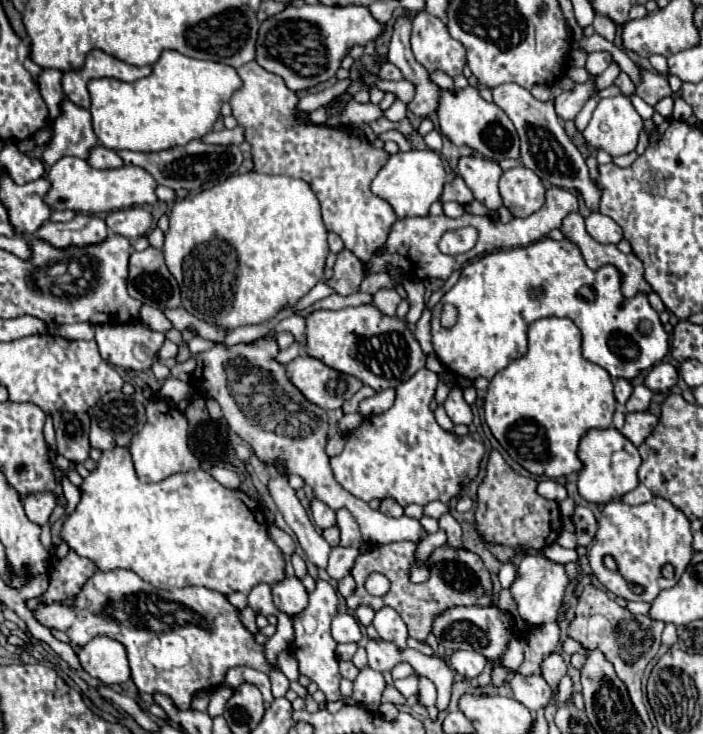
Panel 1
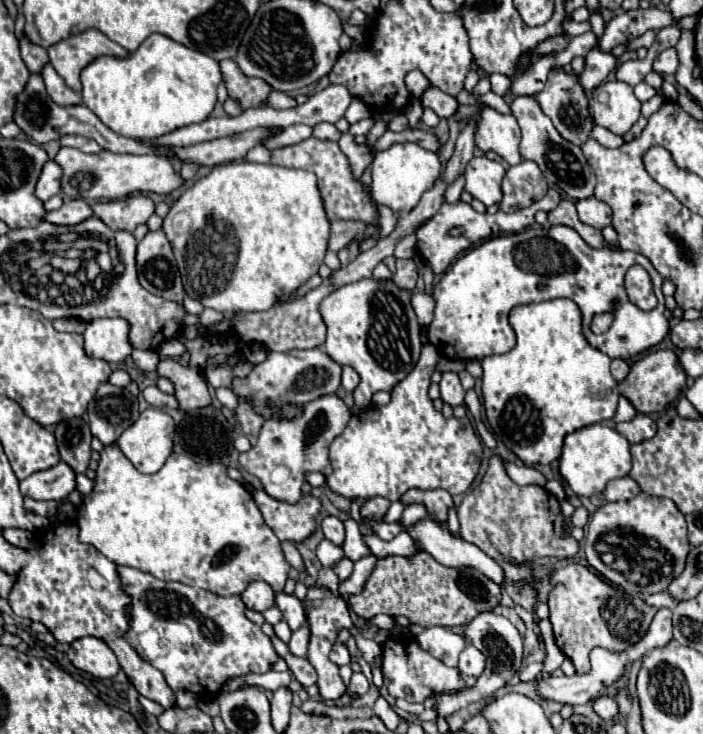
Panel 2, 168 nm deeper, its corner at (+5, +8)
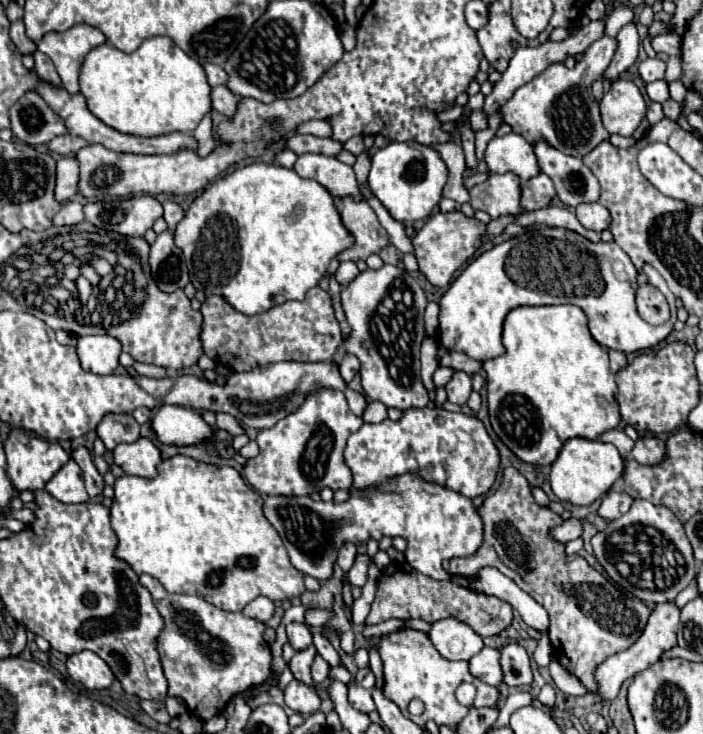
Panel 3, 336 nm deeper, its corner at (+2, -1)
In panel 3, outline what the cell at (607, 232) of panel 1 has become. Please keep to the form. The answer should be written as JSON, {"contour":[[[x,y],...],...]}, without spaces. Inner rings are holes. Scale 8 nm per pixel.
{"contour":[[[583,202],[577,206],[575,210],[579,222],[595,232],[603,232],[605,228],[609,228],[609,210],[605,210],[605,206],[601,206],[599,202]]]}

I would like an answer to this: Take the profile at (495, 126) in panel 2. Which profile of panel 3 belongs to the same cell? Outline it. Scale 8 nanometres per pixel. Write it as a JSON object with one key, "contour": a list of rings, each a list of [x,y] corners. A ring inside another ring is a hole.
{"contour":[[[515,132],[489,140],[485,162],[491,174],[515,172],[521,180],[529,180],[541,172],[533,146],[529,146],[529,142]]]}

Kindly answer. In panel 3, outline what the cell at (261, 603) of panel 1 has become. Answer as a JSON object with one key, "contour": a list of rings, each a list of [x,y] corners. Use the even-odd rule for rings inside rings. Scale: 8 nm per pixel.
{"contour":[[[255,598],[253,602],[249,602],[243,608],[243,614],[249,618],[255,618],[259,622],[267,622],[271,618],[273,610],[275,610],[275,604],[269,598]]]}

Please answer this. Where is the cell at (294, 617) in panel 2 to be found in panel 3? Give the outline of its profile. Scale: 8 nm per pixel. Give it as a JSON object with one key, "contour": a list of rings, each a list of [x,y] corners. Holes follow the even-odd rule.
{"contour":[[[291,622],[287,624],[287,640],[295,650],[305,650],[311,644],[311,632],[305,624]]]}

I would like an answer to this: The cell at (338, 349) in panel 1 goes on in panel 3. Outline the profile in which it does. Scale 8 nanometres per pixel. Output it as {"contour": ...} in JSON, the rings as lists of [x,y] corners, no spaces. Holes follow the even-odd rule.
{"contour":[[[383,264],[379,270],[363,270],[341,292],[341,304],[351,324],[351,336],[343,348],[361,360],[361,384],[369,400],[379,400],[387,408],[425,408],[427,390],[419,376],[419,348],[423,342],[425,292],[417,280],[401,266]]]}

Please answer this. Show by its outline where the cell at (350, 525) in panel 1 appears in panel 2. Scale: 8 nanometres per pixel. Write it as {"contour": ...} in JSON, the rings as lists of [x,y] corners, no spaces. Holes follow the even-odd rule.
{"contour":[[[346,519],[344,527],[346,527],[346,539],[344,539],[344,545],[342,545],[344,547],[344,555],[348,559],[352,559],[352,561],[368,555],[370,551],[362,541],[362,533],[358,529],[358,523],[354,519]]]}

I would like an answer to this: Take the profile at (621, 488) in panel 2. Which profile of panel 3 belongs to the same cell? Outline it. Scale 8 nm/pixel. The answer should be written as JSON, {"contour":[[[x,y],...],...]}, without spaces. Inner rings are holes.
{"contour":[[[611,490],[611,492],[607,492],[607,494],[603,496],[603,502],[601,502],[601,506],[599,506],[597,512],[599,512],[599,516],[601,516],[603,520],[611,522],[611,520],[623,516],[623,514],[629,510],[631,502],[633,502],[633,498],[631,498],[629,494]]]}

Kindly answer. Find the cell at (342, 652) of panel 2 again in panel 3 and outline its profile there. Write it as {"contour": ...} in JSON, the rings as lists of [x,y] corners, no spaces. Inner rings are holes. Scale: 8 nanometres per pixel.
{"contour":[[[313,634],[313,644],[317,648],[317,652],[331,664],[331,666],[339,666],[339,654],[337,650],[331,646],[331,642],[323,636],[323,634]]]}

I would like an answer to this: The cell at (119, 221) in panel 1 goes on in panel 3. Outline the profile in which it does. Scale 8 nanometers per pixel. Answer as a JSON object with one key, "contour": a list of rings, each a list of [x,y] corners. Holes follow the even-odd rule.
{"contour":[[[153,196],[129,200],[89,202],[83,206],[85,218],[103,230],[113,230],[123,236],[143,236],[157,218],[163,216],[163,206]]]}

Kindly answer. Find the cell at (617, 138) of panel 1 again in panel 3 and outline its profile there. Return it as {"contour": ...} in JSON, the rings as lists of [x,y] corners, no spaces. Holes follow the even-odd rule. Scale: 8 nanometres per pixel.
{"contour":[[[627,78],[613,80],[601,100],[601,118],[609,134],[631,136],[641,124],[647,104],[641,90]]]}

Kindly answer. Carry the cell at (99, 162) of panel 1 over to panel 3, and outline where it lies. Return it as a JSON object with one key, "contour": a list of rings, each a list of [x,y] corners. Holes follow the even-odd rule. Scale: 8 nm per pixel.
{"contour":[[[61,134],[47,142],[47,148],[61,156],[75,156],[77,150],[81,150],[81,146],[87,146],[87,142],[83,138],[71,136],[71,134]]]}

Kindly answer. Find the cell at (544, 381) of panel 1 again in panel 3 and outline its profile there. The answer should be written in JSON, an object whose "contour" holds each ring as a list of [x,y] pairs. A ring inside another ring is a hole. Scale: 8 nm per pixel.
{"contour":[[[559,304],[559,306],[517,306],[513,308],[505,322],[503,322],[503,346],[505,346],[505,354],[499,356],[499,358],[493,358],[493,360],[487,360],[483,364],[483,370],[487,372],[487,402],[489,402],[489,418],[491,418],[491,426],[495,430],[495,434],[503,440],[505,446],[509,446],[509,450],[513,450],[523,462],[529,462],[529,464],[553,464],[563,442],[569,440],[569,438],[575,438],[575,436],[581,436],[581,438],[589,438],[589,440],[597,440],[603,432],[607,430],[613,430],[617,428],[621,416],[619,416],[619,410],[617,410],[617,400],[615,400],[615,394],[617,394],[617,384],[615,384],[615,378],[613,378],[613,372],[609,370],[609,358],[607,358],[607,350],[595,342],[595,338],[591,336],[589,328],[587,328],[587,316],[585,312],[579,308],[579,306],[573,306],[573,304]],[[599,398],[605,398],[607,404],[601,406],[599,404]]]}

